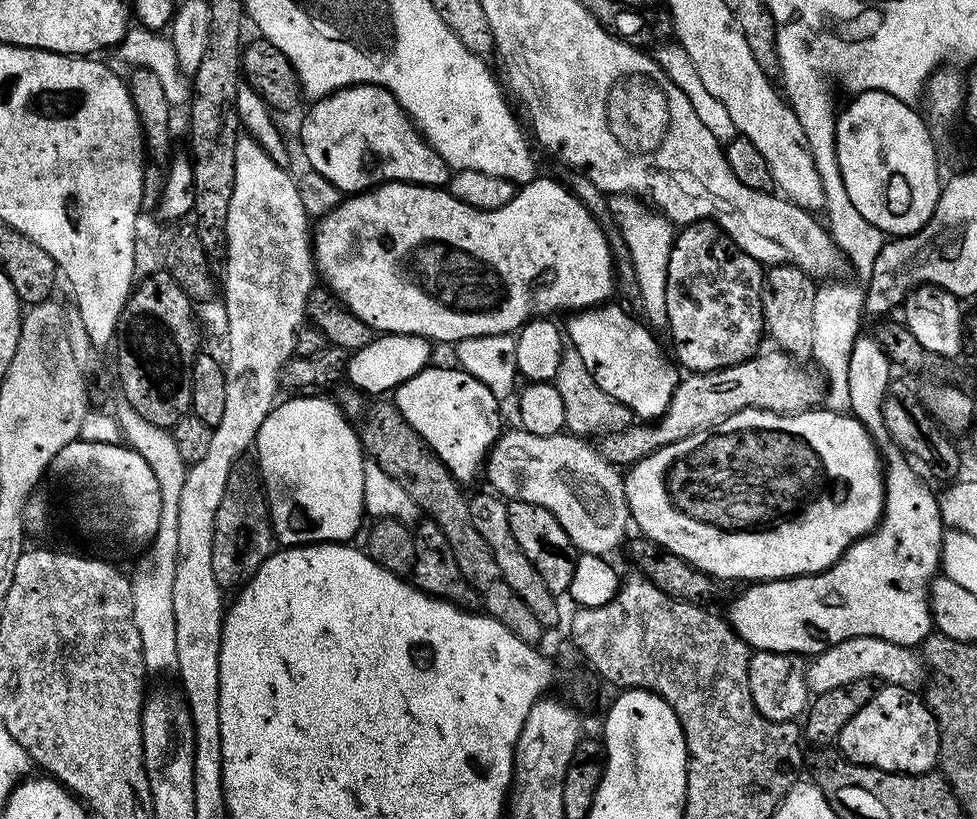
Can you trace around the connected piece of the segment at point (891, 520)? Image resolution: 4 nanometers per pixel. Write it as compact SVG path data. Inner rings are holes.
M862 334L854 342L854 350L850 350L850 412L855 416L858 422L862 422L862 426L872 436L872 441L876 443L876 447L880 450L880 459L884 469L884 512L880 516L880 522L861 540L856 540L849 546L842 555L827 568L825 572L813 572L810 576L790 576L787 580L766 580L763 582L752 582L747 585L748 588L726 611L726 619L731 624L732 629L736 631L737 636L741 640L748 643L749 649L757 652L791 652L793 654L815 654L826 650L830 646L834 646L838 642L842 642L846 638L858 638L859 636L873 636L874 638L882 638L886 642L894 642L901 644L907 648L923 645L924 639L933 631L932 623L932 606L930 603L930 585L937 575L938 569L941 567L940 555L942 554L942 542L946 529L946 525L940 518L940 502L937 493L931 492L924 485L924 480L915 472L913 461L900 449L890 438L890 434L884 425L882 418L882 402L889 384L894 379L894 365L888 359L882 346L878 344L871 334Z

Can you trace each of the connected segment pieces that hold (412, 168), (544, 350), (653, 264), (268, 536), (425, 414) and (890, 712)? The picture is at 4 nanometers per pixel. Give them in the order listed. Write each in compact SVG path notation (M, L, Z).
M352 84L349 88L339 88L337 92L332 92L328 96L321 96L315 101L316 104L304 116L304 121L300 124L300 144L304 147L304 156L309 160L311 171L322 174L324 178L330 178L334 186L339 188L341 193L355 194L357 192L366 192L370 188L377 188L379 184L393 184L402 182L403 184L421 184L427 188L439 188L447 185L450 169L448 163L434 151L426 137L420 133L420 129L413 124L404 107L396 101L396 95L389 92L387 88L379 88L376 84Z
M533 318L527 324L523 324L515 333L516 345L518 346L518 358L516 370L521 377L528 380L548 380L548 384L538 382L521 389L519 393L518 414L521 429L542 437L559 435L564 428L565 411L562 405L561 395L552 381L558 374L558 362L562 362L562 354L566 347L566 336L555 324L552 318Z
M612 194L608 196L608 211L616 227L620 229L620 237L624 240L624 245L628 247L628 255L632 257L634 274L636 275L636 286L639 295L644 295L644 312L647 323L655 326L667 325L666 318L666 266L670 262L671 243L664 241L664 232L656 228L653 232L648 232L644 236L644 208L637 197L631 194Z
M241 458L233 464L228 491L225 492L214 518L212 565L214 578L224 590L228 590L231 584L240 586L247 582L256 573L261 562L274 551L272 521L268 505L262 499L260 473L257 465L249 460Z
M424 368L414 378L397 385L392 402L419 434L420 439L447 466L461 485L468 486L487 459L487 452L496 444L502 431L500 401L478 378L466 374L463 368Z
M884 684L877 687L874 698L842 726L838 741L838 751L841 756L852 760L855 764L865 764L871 768L881 768L887 772L930 772L937 767L940 759L940 731L936 719L927 703L916 697L911 688L903 688L897 684Z

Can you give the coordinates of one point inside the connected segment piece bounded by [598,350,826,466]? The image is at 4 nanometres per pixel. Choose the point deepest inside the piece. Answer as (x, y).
(775, 381)

